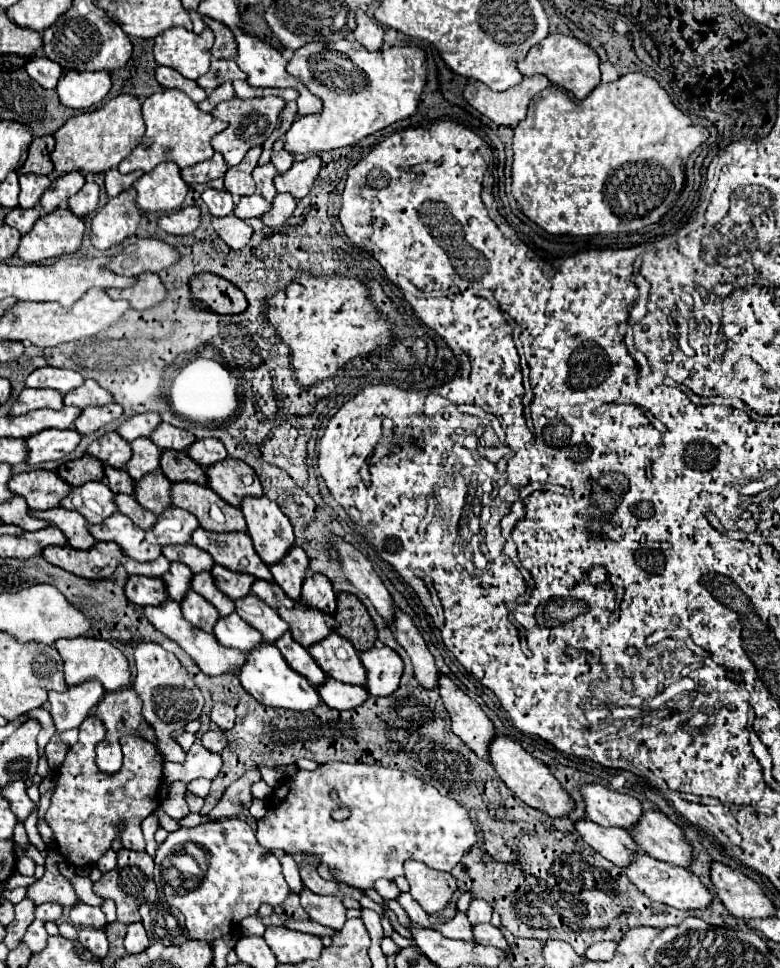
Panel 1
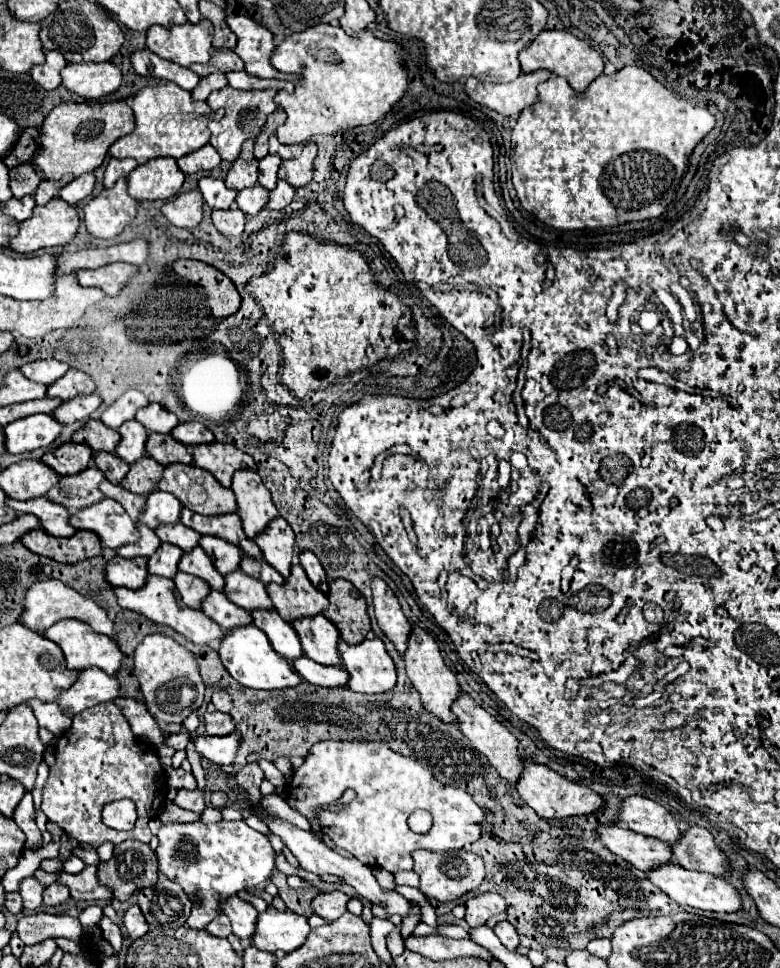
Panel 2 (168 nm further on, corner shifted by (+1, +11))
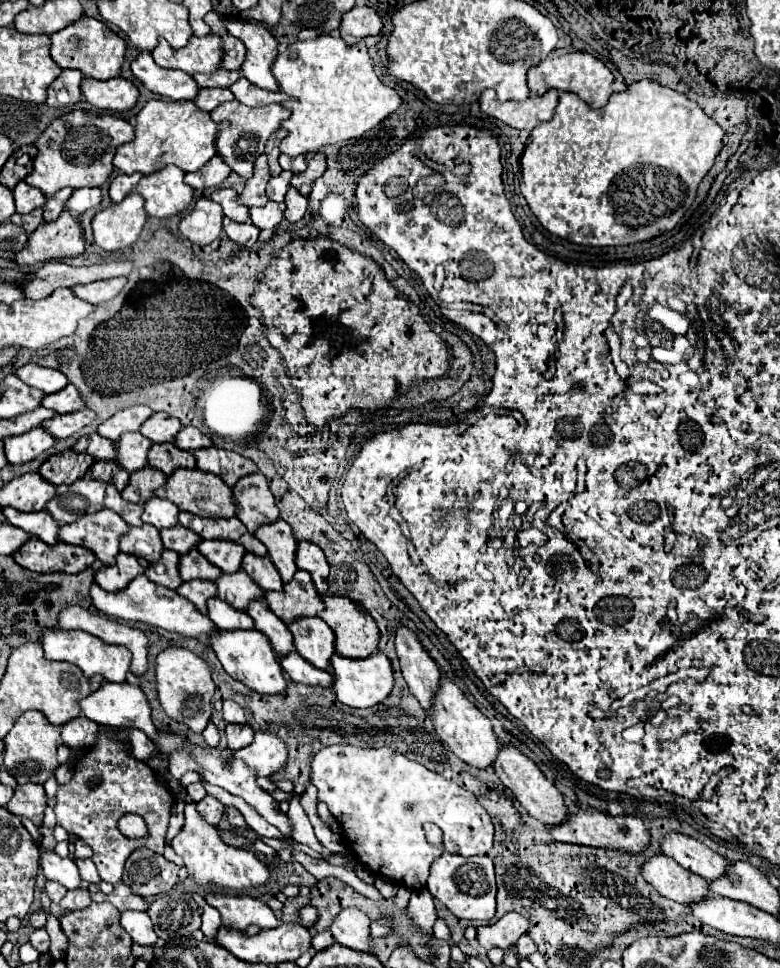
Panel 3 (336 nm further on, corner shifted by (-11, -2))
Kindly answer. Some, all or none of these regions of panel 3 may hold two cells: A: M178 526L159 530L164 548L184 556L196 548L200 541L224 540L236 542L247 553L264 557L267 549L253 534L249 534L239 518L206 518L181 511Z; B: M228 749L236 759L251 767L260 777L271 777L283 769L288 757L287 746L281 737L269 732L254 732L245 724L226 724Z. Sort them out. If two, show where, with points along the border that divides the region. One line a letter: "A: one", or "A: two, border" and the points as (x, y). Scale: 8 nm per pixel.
A: two, border (178, 523), (191, 530), (203, 538)
B: two, border (255, 732), (250, 743), (233, 751)

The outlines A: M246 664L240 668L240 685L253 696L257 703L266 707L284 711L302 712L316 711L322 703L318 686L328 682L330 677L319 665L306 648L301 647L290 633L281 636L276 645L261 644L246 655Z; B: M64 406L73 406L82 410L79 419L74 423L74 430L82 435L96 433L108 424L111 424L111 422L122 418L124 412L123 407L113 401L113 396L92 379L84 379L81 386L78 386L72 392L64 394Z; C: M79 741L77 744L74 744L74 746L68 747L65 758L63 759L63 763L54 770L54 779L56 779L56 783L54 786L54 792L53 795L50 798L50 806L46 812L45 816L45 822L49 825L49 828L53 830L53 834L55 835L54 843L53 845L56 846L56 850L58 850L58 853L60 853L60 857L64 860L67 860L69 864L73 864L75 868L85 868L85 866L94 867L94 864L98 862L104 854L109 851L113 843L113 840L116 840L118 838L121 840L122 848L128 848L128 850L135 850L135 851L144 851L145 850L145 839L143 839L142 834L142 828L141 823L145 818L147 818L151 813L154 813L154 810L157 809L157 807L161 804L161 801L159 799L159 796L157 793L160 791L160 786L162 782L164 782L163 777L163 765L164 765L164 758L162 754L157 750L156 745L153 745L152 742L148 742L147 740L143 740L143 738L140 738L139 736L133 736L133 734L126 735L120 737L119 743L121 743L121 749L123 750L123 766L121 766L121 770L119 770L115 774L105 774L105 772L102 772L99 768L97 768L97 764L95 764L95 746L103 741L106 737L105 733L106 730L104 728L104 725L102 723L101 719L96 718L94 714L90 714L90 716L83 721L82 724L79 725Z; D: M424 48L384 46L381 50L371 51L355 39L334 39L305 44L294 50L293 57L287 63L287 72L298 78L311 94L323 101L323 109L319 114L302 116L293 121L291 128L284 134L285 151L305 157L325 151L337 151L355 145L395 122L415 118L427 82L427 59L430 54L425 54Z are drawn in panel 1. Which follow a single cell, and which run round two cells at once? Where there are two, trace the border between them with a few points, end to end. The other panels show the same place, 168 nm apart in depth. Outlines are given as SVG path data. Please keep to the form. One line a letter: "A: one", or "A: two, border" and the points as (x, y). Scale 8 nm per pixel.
A: two, border (276, 644), (284, 660), (317, 687)
B: two, border (114, 401), (101, 406), (87, 406), (82, 410)
C: one
D: one

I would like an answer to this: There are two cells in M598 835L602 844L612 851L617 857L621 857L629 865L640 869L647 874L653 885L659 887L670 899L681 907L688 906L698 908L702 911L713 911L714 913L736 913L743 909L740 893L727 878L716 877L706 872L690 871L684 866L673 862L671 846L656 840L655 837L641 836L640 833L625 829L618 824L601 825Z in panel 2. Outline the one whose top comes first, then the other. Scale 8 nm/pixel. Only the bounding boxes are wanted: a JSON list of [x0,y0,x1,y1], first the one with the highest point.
[[597,824,673,874],[647,864,743,913]]

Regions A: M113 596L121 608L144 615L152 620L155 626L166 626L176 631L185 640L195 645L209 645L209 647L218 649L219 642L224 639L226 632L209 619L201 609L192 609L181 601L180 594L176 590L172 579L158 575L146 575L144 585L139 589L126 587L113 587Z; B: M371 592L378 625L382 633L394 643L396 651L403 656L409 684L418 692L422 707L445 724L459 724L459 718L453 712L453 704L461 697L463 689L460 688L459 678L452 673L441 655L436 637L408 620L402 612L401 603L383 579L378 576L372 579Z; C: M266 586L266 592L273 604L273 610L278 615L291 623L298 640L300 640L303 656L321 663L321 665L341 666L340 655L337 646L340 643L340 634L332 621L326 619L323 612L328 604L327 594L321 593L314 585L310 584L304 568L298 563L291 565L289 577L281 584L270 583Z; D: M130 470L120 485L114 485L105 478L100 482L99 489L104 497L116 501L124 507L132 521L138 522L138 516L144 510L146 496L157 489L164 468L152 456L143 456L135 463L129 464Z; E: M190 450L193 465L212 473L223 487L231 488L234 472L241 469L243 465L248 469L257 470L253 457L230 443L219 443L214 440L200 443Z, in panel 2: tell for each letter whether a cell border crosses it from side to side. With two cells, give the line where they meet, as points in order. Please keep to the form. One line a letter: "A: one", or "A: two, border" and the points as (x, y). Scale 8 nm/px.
A: one
B: two, border (414, 625), (408, 635), (408, 644), (403, 656)
C: two, border (322, 614), (316, 613), (300, 616), (290, 622)
D: two, border (119, 486), (132, 492), (145, 496)
E: one

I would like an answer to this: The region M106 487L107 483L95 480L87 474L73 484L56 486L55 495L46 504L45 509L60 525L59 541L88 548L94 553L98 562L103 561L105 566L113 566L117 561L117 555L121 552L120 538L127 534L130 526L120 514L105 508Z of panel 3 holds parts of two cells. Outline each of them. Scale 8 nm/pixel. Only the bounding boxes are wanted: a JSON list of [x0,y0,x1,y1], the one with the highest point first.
[[45,474,107,525],[59,508,130,566]]

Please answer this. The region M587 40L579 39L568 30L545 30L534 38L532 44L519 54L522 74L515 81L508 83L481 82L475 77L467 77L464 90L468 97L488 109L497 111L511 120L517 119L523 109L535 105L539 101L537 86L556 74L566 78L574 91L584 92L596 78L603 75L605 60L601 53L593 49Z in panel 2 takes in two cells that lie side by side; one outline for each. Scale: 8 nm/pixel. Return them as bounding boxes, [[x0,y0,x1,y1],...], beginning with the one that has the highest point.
[[519,30,605,92],[463,69,551,120]]

